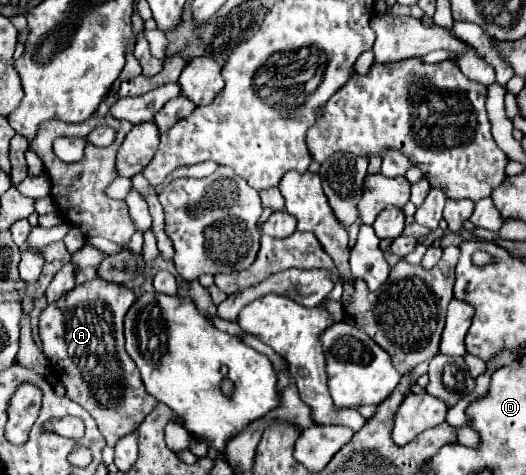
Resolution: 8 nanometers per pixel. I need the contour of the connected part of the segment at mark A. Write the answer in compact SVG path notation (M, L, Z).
M101 277L81 283L69 293L65 293L59 301L53 301L47 305L47 309L39 317L39 335L43 343L43 353L53 365L55 373L59 375L61 383L67 389L67 397L79 403L95 421L99 431L103 433L109 447L113 447L123 435L137 431L137 427L143 423L143 419L157 407L155 397L151 397L143 389L141 375L131 361L131 357L125 351L125 335L123 335L123 319L129 311L129 307L135 303L137 295L133 289L105 281Z

